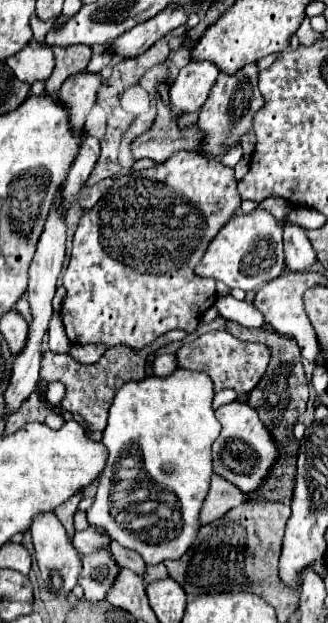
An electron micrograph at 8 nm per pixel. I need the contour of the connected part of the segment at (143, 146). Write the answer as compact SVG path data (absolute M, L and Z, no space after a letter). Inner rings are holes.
M156 93L155 98L157 118L153 126L133 142L133 156L137 160L151 158L155 162L161 162L167 160L167 156L171 156L173 152L197 150L203 144L203 134L197 124L181 130L177 126L177 116L169 108L167 94L160 96Z

